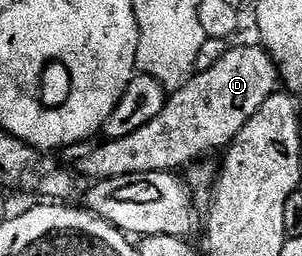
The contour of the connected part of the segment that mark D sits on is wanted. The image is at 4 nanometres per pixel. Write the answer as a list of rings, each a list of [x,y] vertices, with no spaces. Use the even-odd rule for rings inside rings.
[[[229,46],[218,65],[196,71],[168,95],[162,113],[150,125],[142,125],[130,137],[101,142],[101,147],[82,156],[79,174],[89,181],[99,181],[155,171],[179,172],[208,157],[211,151],[223,152],[238,137],[246,121],[277,91],[276,63],[263,47]]]

